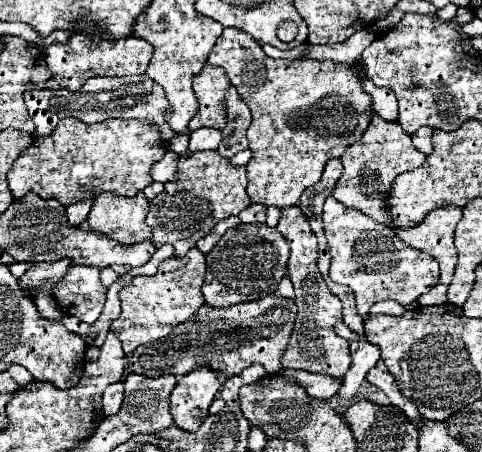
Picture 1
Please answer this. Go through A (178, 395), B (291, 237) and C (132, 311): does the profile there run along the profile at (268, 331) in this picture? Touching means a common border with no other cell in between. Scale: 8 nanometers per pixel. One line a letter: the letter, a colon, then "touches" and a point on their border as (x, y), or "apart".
A: touches (199, 366)
B: touches (290, 332)
C: touches (169, 332)

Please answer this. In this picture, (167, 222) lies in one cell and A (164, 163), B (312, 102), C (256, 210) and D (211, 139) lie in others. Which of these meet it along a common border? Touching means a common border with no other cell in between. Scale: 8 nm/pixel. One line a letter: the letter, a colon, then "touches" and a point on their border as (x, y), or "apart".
A: touches (175, 172)
B: touches (247, 184)
C: touches (243, 209)
D: touches (202, 150)

